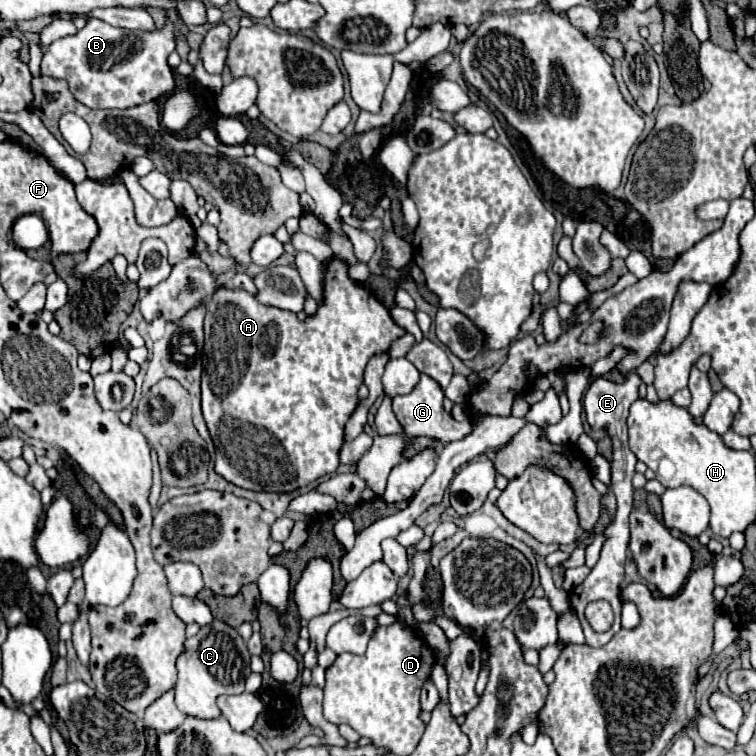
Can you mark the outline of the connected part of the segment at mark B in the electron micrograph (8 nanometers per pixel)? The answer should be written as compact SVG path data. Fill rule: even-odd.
M91 17L75 35L61 37L45 49L41 71L65 79L73 95L91 109L129 109L173 93L175 79L167 65L171 51L175 51L171 23L153 33L143 33L119 29Z

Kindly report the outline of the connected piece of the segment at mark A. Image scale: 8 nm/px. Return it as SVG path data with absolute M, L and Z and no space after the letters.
M331 257L323 263L323 297L317 305L317 313L309 315L305 321L299 321L295 313L285 309L275 309L271 305L259 303L251 293L237 287L221 285L211 297L207 297L207 313L205 313L205 347L203 347L203 379L201 379L201 405L203 405L203 417L211 431L217 455L215 455L215 471L231 481L237 487L251 489L251 491L293 491L297 487L303 487L323 475L329 475L339 465L339 449L343 445L343 427L349 419L349 415L357 409L357 389L363 385L363 371L375 353L383 353L389 349L391 341L395 341L405 331L395 325L393 317L389 315L389 309L375 297L375 293L365 287L363 283L357 283L349 277L349 265L341 261L339 257Z

